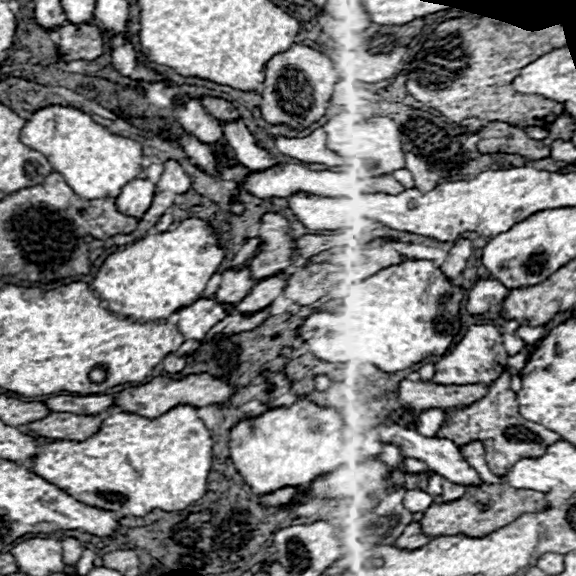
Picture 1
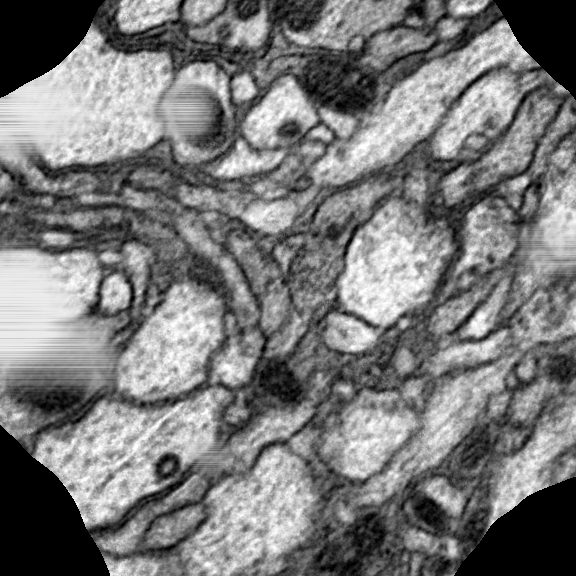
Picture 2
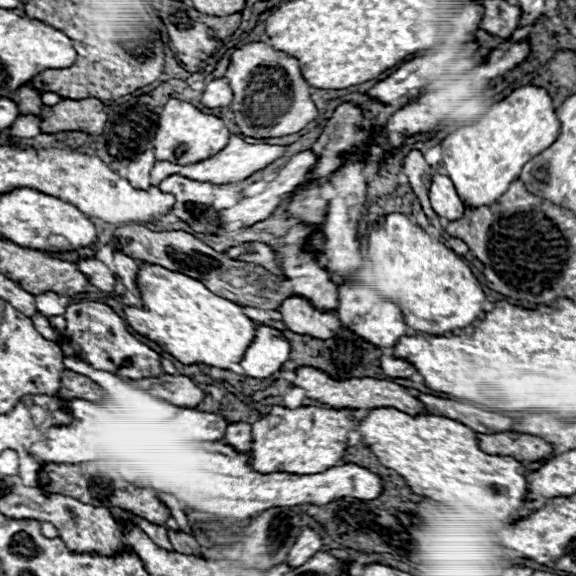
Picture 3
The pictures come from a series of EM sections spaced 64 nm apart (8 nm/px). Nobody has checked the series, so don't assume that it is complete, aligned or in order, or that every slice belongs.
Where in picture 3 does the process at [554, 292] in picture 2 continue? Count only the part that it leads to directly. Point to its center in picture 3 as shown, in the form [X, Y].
[74, 386]

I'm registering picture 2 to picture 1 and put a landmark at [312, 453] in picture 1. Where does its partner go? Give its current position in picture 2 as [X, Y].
[400, 429]

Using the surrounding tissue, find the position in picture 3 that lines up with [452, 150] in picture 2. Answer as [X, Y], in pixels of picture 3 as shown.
[76, 239]

